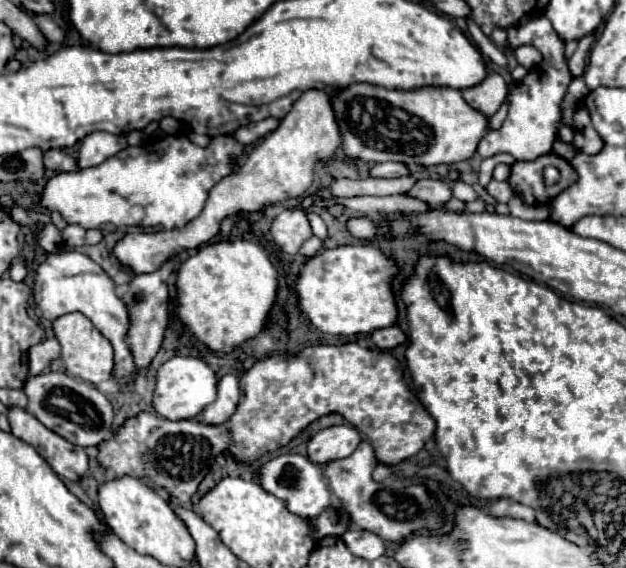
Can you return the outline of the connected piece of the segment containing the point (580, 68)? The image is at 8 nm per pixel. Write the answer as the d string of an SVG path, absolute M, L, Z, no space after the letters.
M594 32L588 34L588 36L584 36L584 38L580 40L580 44L578 44L578 50L570 56L568 66L570 66L570 74L572 74L574 78L578 78L578 76L584 74L584 70L586 70L586 58L588 58L588 52L590 52L590 46L592 46L594 38L596 38Z

